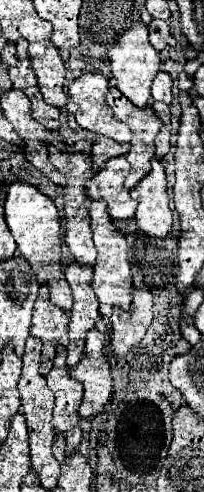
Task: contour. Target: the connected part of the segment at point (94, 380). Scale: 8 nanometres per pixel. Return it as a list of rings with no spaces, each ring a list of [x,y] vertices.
[[[98,329],[88,331],[82,361],[72,369],[72,379],[78,379],[84,385],[84,399],[78,409],[80,419],[94,419],[112,399],[114,379],[104,353],[104,339],[106,337]]]

